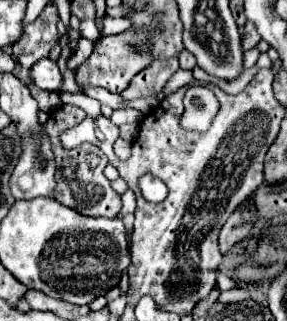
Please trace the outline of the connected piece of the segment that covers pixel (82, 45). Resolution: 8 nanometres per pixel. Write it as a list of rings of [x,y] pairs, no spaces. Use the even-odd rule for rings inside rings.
[[[81,37],[78,42],[78,49],[76,50],[76,53],[74,53],[74,55],[72,55],[67,61],[67,67],[70,70],[76,69],[91,55],[94,45],[94,42],[91,40]]]

